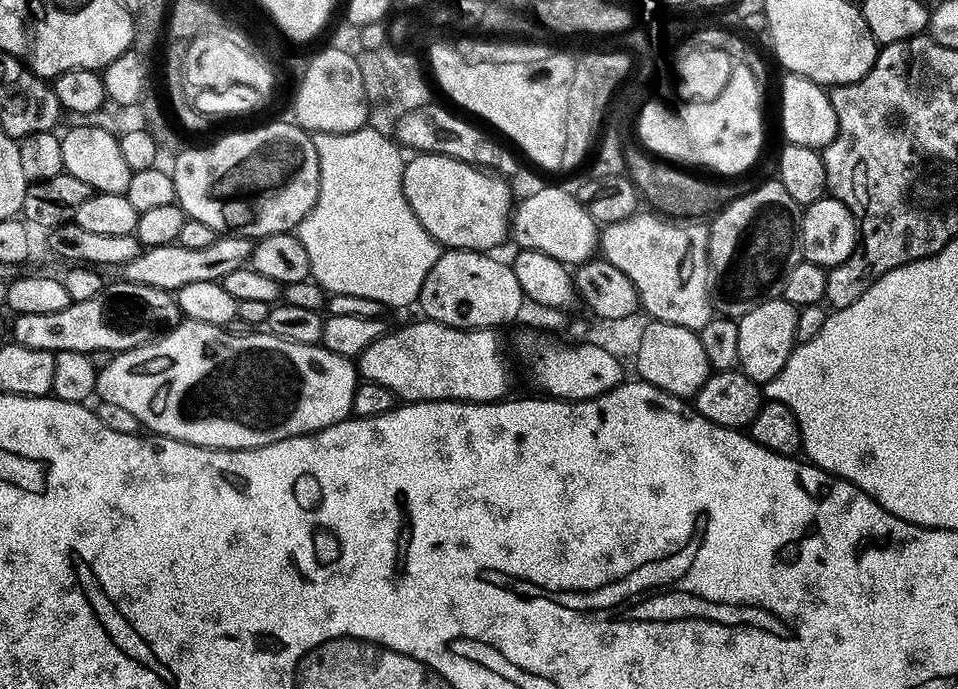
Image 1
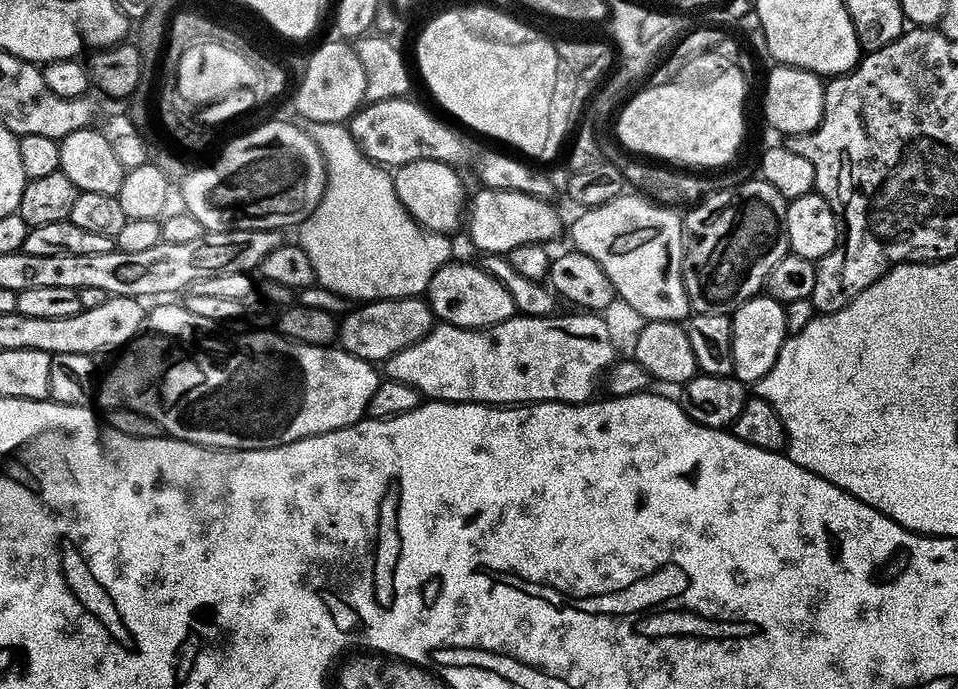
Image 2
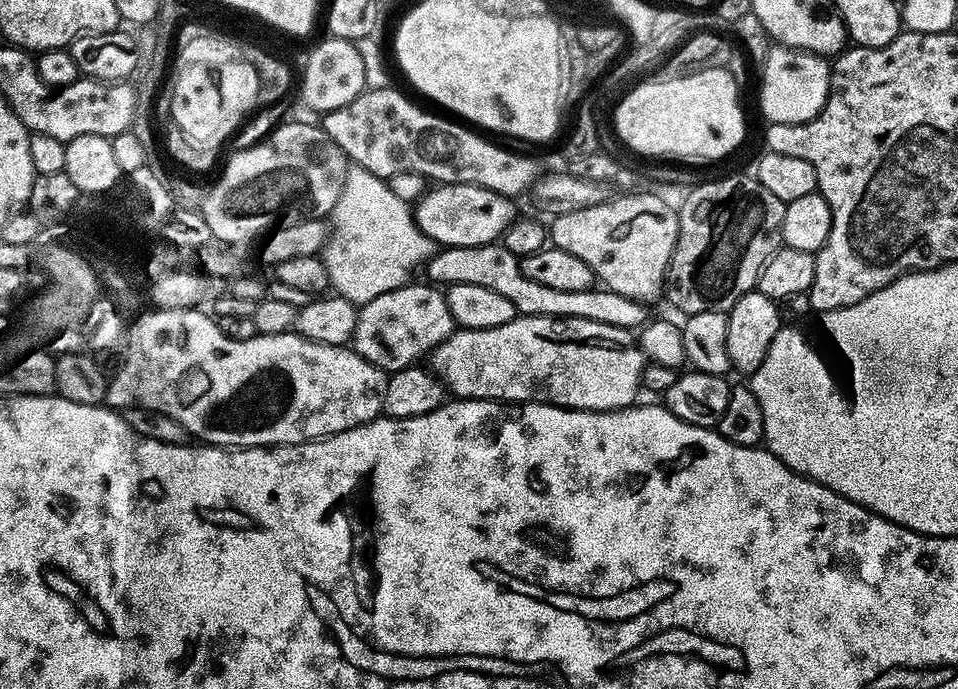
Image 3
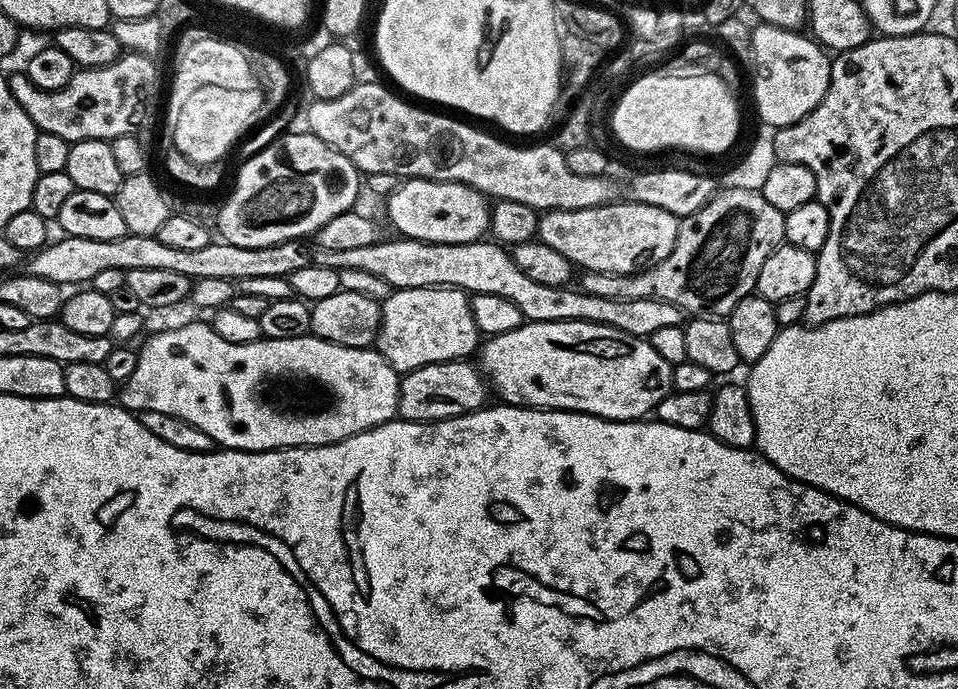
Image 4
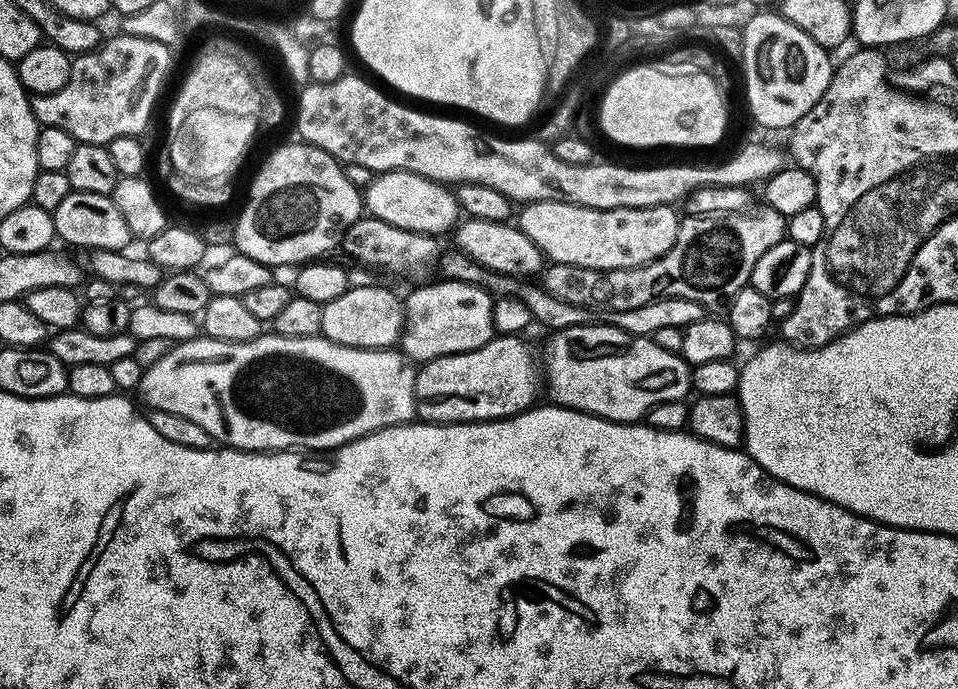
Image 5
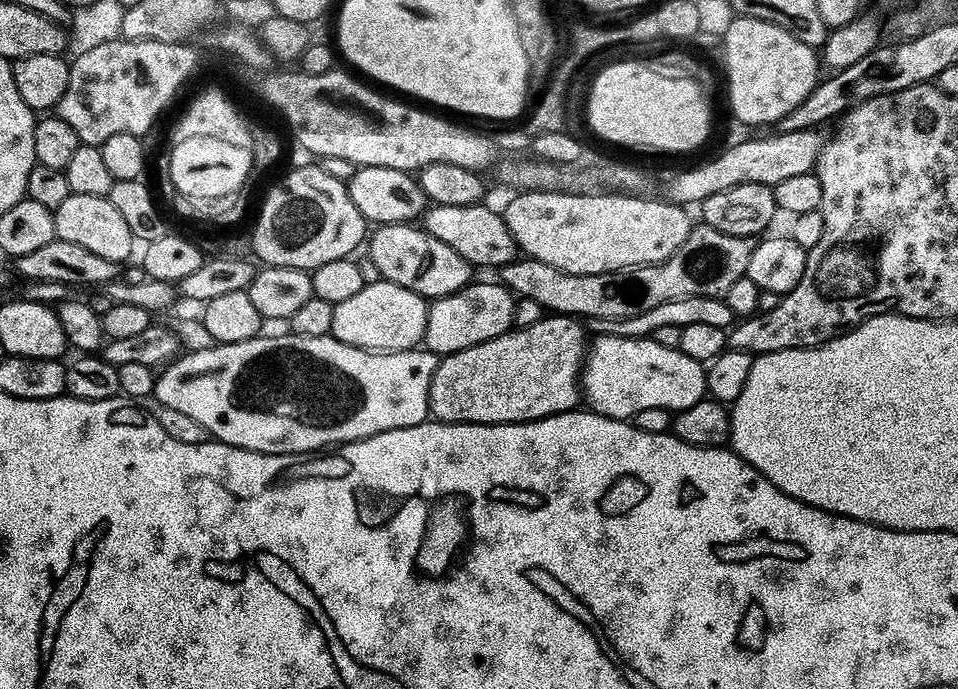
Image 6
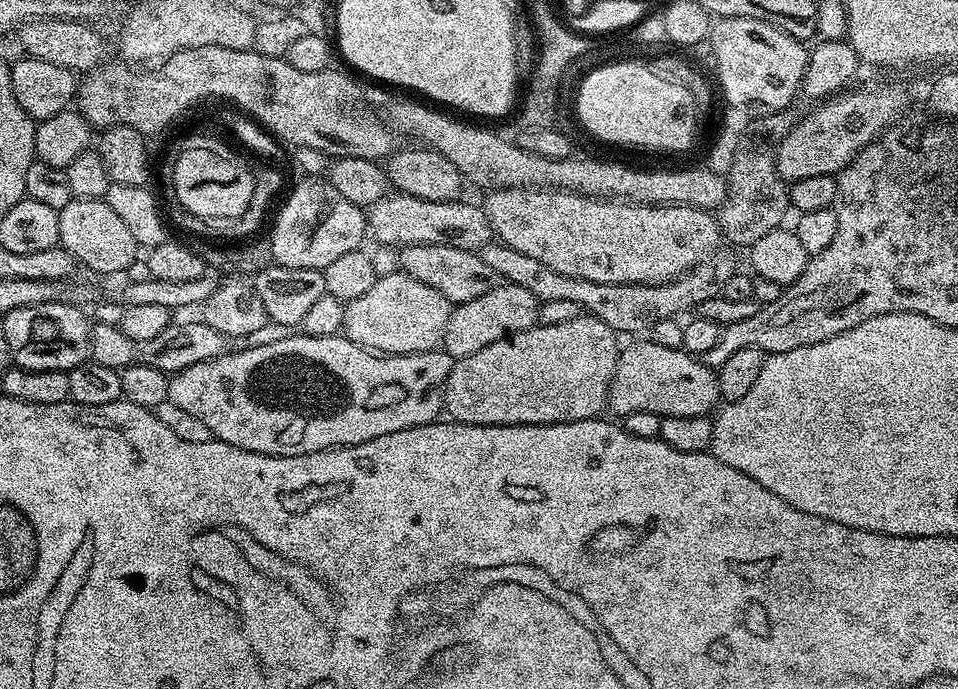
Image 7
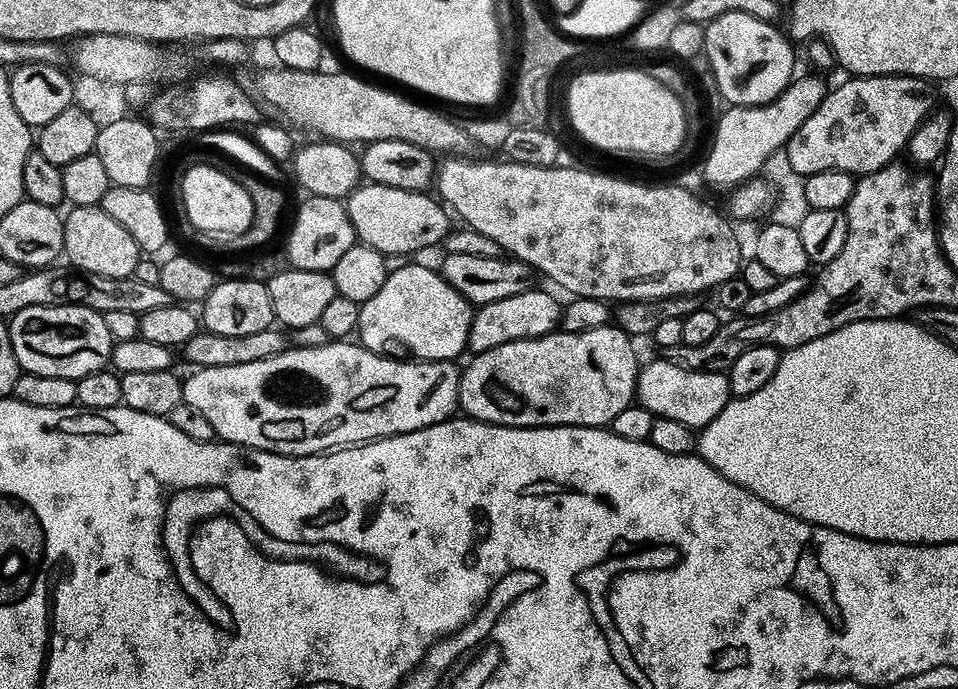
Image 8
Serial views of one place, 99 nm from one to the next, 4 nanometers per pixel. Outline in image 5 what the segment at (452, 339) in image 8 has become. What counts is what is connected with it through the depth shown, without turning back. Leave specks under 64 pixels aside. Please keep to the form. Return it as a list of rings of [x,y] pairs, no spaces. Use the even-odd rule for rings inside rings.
[[[364,284],[361,288],[350,286],[346,294],[338,294],[334,302],[326,302],[322,310],[322,330],[320,335],[330,342],[350,346],[351,348],[375,348],[388,350],[400,339],[400,333],[404,331],[404,305],[401,297],[396,297],[388,288],[379,288],[376,284]]]

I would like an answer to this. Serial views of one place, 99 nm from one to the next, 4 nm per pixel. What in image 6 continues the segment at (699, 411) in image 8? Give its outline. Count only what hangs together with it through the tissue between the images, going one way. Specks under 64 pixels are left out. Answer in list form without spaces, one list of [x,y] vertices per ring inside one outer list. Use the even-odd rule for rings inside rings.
[[[600,334],[595,339],[587,349],[582,369],[582,396],[591,411],[628,422],[638,410],[667,408],[675,414],[705,399],[705,365],[686,358],[679,348],[662,346],[636,334]]]

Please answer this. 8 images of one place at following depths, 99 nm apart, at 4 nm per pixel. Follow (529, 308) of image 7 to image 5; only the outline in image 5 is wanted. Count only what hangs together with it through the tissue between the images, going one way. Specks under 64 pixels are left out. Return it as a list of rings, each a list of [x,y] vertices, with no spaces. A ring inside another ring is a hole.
[[[437,279],[437,284],[424,284],[409,294],[404,305],[404,331],[398,341],[399,351],[409,360],[421,364],[446,354],[478,350],[497,335],[494,324],[494,296],[479,284]]]

